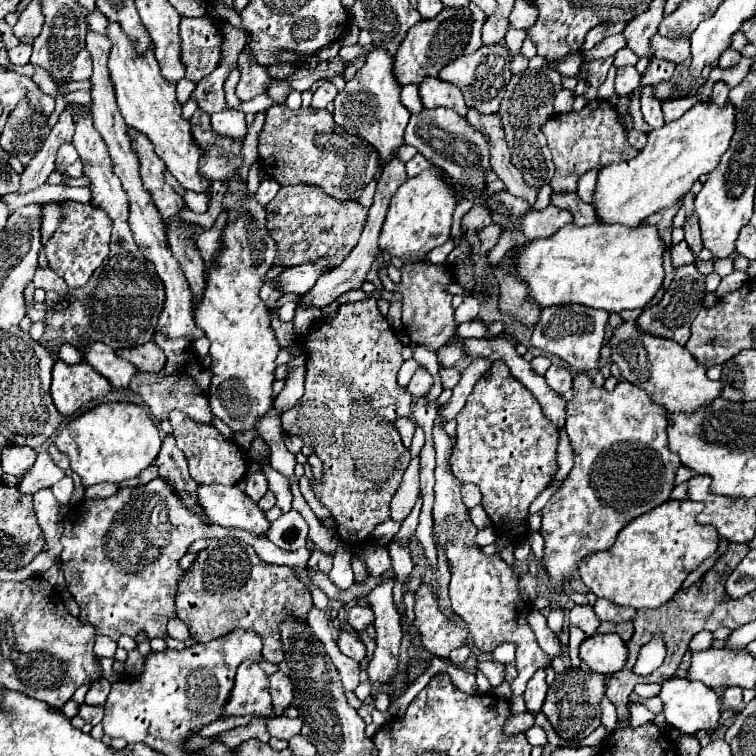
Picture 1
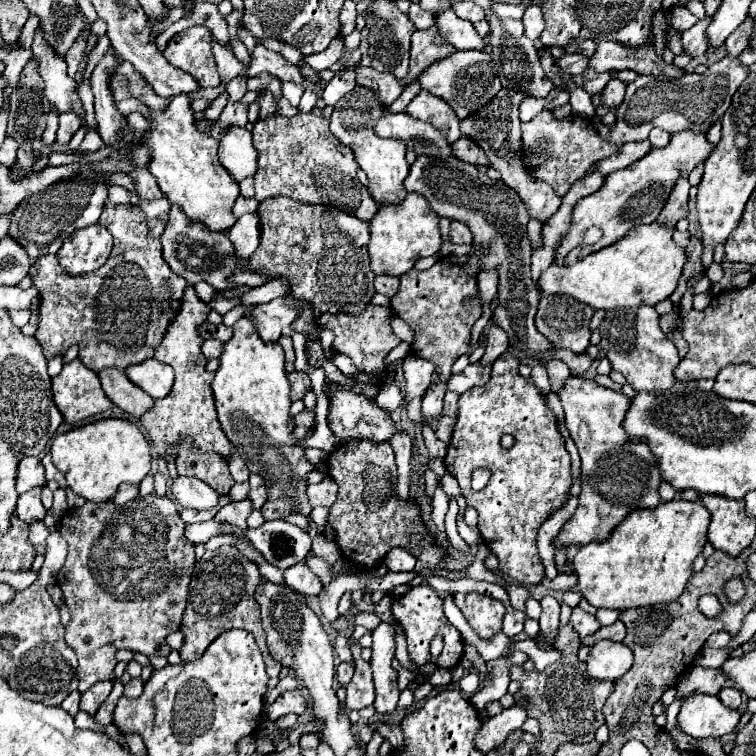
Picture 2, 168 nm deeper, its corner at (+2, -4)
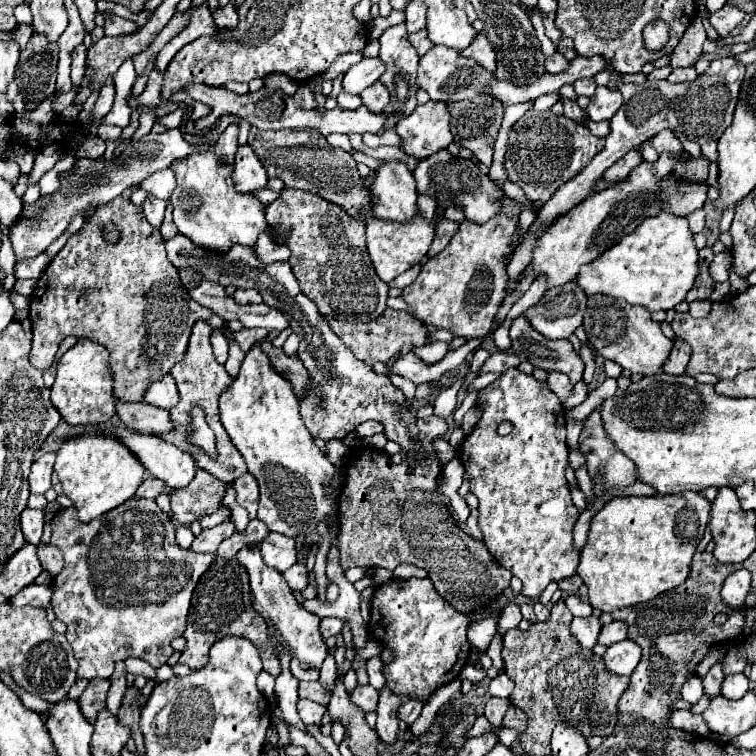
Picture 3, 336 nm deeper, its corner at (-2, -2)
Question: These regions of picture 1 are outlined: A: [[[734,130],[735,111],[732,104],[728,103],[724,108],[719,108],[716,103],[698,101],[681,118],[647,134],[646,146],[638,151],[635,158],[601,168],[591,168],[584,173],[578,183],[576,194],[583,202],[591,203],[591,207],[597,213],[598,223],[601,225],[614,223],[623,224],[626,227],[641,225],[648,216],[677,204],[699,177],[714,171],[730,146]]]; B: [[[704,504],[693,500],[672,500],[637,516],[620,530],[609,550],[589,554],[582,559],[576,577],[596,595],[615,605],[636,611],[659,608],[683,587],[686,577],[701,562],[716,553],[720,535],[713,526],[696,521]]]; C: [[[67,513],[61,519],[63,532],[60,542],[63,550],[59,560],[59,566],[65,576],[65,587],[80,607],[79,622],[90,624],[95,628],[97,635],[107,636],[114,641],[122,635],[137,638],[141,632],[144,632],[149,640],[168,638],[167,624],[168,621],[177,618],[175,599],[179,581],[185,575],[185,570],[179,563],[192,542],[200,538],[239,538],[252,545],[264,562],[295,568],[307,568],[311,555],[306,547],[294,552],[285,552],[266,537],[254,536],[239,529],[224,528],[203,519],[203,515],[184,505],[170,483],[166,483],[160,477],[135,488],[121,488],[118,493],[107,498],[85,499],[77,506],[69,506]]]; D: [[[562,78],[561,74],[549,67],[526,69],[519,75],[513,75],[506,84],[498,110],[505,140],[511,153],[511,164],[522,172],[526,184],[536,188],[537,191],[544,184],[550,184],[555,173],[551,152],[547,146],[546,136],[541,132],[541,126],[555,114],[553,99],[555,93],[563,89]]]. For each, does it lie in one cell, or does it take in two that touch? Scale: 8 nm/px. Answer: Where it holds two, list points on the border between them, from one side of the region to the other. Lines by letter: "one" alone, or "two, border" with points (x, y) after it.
A: two, border (600, 168), (597, 173), (591, 202)
B: one
C: one
D: one

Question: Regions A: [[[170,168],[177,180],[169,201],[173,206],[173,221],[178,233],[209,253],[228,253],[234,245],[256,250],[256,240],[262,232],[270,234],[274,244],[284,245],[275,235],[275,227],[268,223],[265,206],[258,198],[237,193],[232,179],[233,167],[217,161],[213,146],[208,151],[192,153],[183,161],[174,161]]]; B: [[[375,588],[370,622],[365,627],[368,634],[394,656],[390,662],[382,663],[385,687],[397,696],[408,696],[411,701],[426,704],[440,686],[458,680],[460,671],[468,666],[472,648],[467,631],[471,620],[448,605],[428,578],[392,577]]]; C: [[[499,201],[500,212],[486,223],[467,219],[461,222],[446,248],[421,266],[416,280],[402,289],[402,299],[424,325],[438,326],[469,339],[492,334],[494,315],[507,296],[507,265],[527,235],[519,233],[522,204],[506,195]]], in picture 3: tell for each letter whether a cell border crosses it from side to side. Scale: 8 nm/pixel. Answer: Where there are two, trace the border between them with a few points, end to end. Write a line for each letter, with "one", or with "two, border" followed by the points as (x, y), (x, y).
A: one
B: one
C: one

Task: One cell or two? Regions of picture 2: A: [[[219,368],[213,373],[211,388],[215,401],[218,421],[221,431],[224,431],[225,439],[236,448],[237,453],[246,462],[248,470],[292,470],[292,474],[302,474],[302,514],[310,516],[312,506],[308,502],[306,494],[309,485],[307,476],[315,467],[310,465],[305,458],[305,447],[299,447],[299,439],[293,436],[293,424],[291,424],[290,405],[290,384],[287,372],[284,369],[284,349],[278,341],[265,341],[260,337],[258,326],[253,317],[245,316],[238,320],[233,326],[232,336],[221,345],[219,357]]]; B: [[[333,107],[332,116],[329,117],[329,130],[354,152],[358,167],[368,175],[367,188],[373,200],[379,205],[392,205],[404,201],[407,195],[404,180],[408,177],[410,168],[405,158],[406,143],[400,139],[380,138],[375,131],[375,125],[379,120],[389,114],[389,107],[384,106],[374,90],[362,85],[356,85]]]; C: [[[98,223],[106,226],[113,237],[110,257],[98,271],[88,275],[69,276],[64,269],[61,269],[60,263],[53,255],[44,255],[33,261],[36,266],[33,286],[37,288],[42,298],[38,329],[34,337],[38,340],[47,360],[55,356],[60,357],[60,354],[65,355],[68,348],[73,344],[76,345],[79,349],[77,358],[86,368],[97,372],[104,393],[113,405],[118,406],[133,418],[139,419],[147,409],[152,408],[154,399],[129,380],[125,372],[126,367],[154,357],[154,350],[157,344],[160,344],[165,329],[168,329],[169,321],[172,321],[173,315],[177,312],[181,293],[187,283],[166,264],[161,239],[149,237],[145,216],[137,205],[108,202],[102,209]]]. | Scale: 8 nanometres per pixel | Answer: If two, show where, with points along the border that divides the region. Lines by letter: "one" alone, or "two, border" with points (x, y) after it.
A: one
B: one
C: two, border (124, 371), (120, 367), (106, 366), (102, 367), (97, 373)

